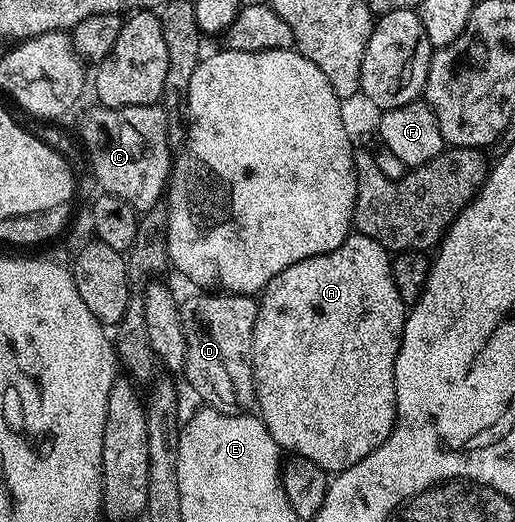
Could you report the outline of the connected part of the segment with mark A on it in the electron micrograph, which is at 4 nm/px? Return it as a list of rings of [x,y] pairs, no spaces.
[[[352,233],[347,236],[346,241],[337,245],[337,249],[321,253],[317,257],[309,257],[305,261],[297,261],[297,265],[289,265],[289,269],[277,273],[277,277],[267,283],[257,299],[255,317],[251,324],[251,381],[255,384],[257,414],[279,448],[321,465],[321,469],[328,473],[344,471],[357,465],[357,461],[369,457],[369,453],[381,446],[395,427],[395,362],[409,307],[404,303],[401,293],[397,293],[391,260],[392,256],[387,248],[373,241],[373,237]]]

